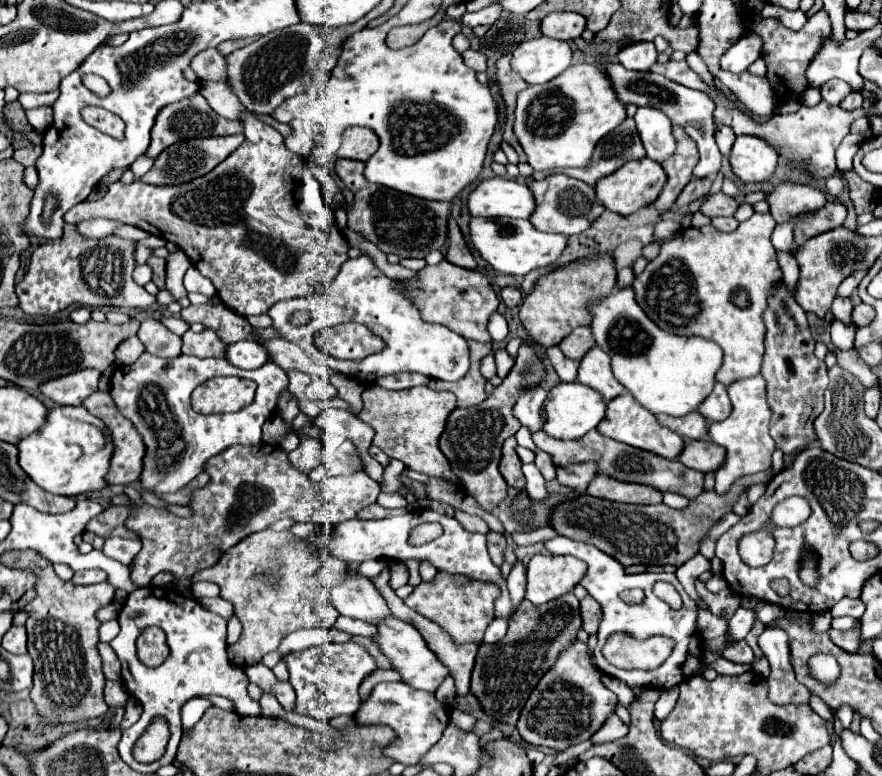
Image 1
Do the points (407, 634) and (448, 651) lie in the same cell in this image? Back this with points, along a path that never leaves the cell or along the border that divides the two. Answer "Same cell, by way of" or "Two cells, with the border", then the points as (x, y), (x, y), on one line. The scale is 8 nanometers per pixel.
Two cells, with the border (391, 614), (397, 617), (397, 619), (413, 625), (421, 633), (429, 649), (433, 650), (437, 659), (448, 669), (449, 676)

